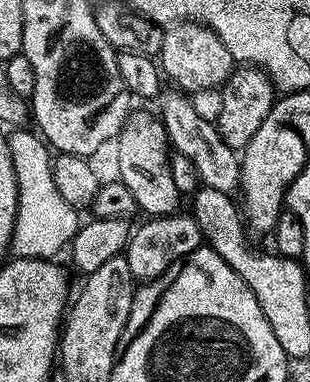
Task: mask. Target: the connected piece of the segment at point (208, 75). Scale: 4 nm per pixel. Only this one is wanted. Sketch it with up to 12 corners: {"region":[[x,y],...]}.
{"region":[[202,23],[164,30],[157,62],[184,93],[222,88],[233,70]]}

